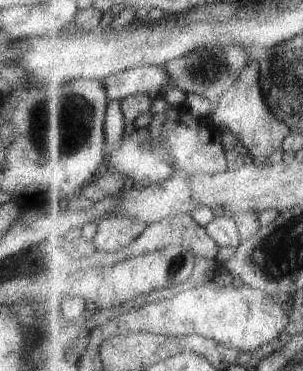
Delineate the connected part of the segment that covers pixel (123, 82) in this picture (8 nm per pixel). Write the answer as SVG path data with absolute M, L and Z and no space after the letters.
M165 65L140 66L135 70L127 70L123 74L115 74L107 80L107 88L111 92L111 102L123 101L123 98L141 92L153 94L163 90L171 81Z

